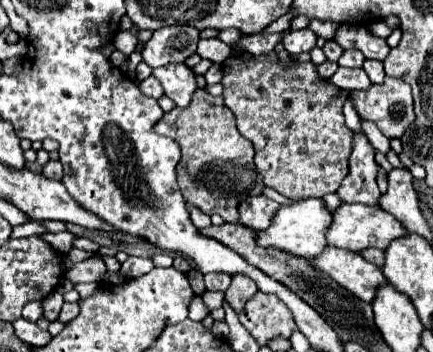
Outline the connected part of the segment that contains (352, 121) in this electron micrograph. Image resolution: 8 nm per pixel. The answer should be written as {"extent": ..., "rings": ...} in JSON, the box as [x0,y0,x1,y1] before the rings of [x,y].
{"extent":[343,96,363,132],"rings":[[[348,96],[344,106],[343,115],[345,117],[346,126],[354,132],[363,132],[361,129],[360,119],[354,109],[353,100]]]}

